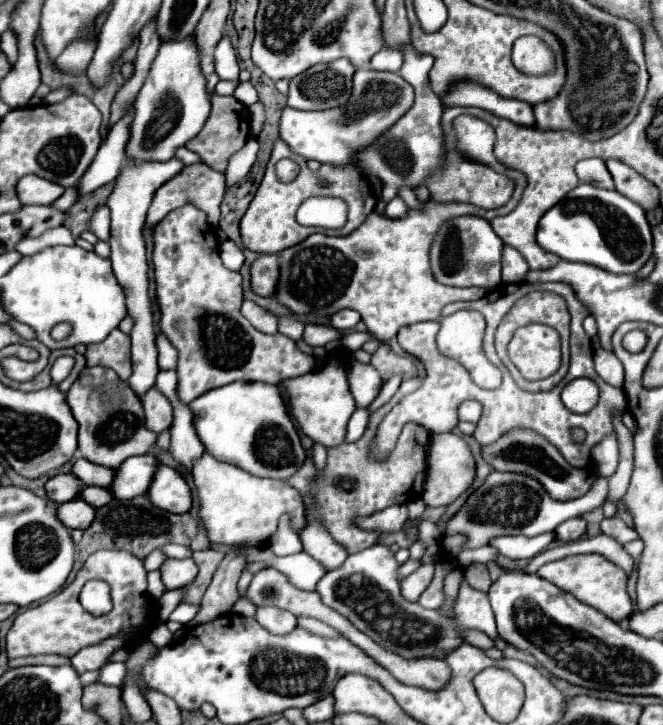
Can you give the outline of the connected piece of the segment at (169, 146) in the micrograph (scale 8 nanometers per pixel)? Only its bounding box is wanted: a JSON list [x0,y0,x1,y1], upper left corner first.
[126,36,210,160]

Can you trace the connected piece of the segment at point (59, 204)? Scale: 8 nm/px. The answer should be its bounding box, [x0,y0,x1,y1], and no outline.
[52,186,78,212]

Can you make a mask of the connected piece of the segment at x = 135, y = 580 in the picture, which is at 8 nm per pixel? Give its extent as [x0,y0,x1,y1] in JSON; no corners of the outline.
[6,550,156,658]

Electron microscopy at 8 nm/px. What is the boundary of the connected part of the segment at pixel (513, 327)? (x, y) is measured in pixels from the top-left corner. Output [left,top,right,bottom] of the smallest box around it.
[496,292,570,392]

